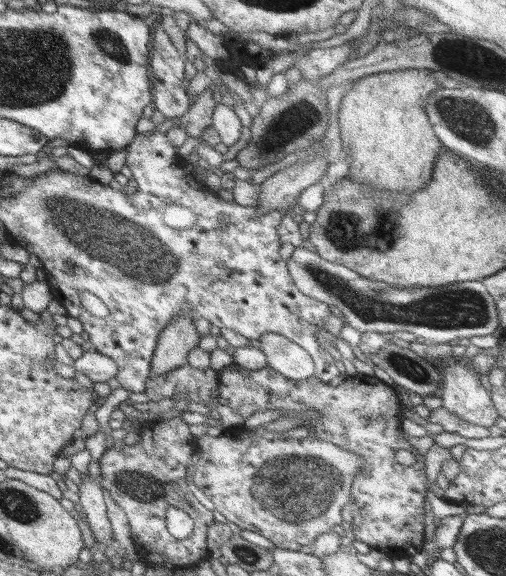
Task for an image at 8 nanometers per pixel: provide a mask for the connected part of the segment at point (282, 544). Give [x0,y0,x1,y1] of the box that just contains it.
[193,426,361,551]

